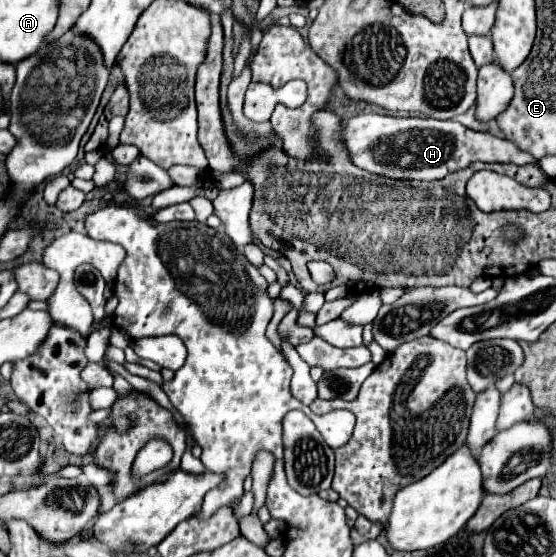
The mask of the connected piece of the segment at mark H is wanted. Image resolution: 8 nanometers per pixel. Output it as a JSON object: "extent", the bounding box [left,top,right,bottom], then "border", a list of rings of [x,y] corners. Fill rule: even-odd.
{"extent":[342,114,536,180],"border":[[[362,114],[356,118],[350,118],[342,124],[344,128],[344,140],[346,146],[356,162],[356,166],[372,172],[372,174],[380,174],[380,176],[388,176],[388,178],[398,178],[398,180],[436,180],[436,178],[444,178],[446,174],[450,174],[452,170],[460,170],[464,166],[468,166],[470,162],[482,160],[482,162],[512,162],[512,164],[536,164],[536,160],[532,158],[532,154],[522,152],[520,148],[516,148],[512,142],[492,136],[488,132],[476,132],[470,128],[464,128],[460,122],[454,120],[432,120],[432,118],[394,118],[394,116],[384,116],[384,114]]]}

